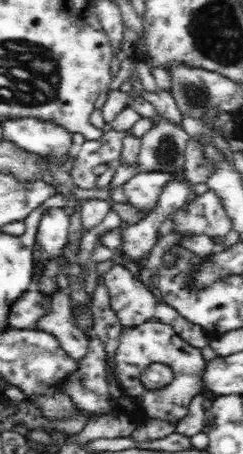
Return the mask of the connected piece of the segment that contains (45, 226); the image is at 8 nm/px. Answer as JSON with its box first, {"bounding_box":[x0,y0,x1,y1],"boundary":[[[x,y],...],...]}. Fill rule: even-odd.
{"bounding_box":[36,207,69,258],"boundary":[[[53,207],[43,214],[36,233],[36,242],[40,244],[49,258],[59,256],[67,246],[69,228],[69,210]]]}

